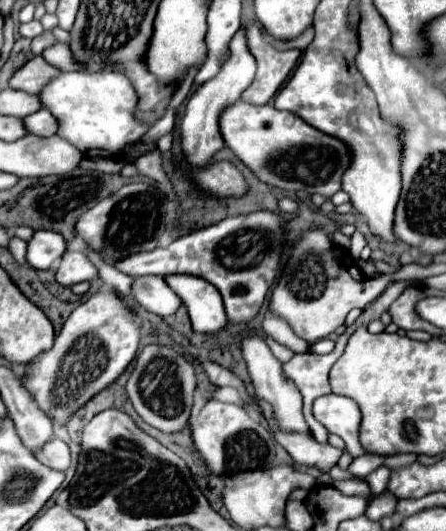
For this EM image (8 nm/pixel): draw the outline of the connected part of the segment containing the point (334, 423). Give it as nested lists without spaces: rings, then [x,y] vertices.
[[[326,394],[320,396],[314,402],[314,416],[318,422],[322,422],[330,434],[338,434],[346,442],[346,452],[356,456],[366,456],[366,450],[360,444],[360,408],[354,404],[354,400],[338,396],[338,394]]]

